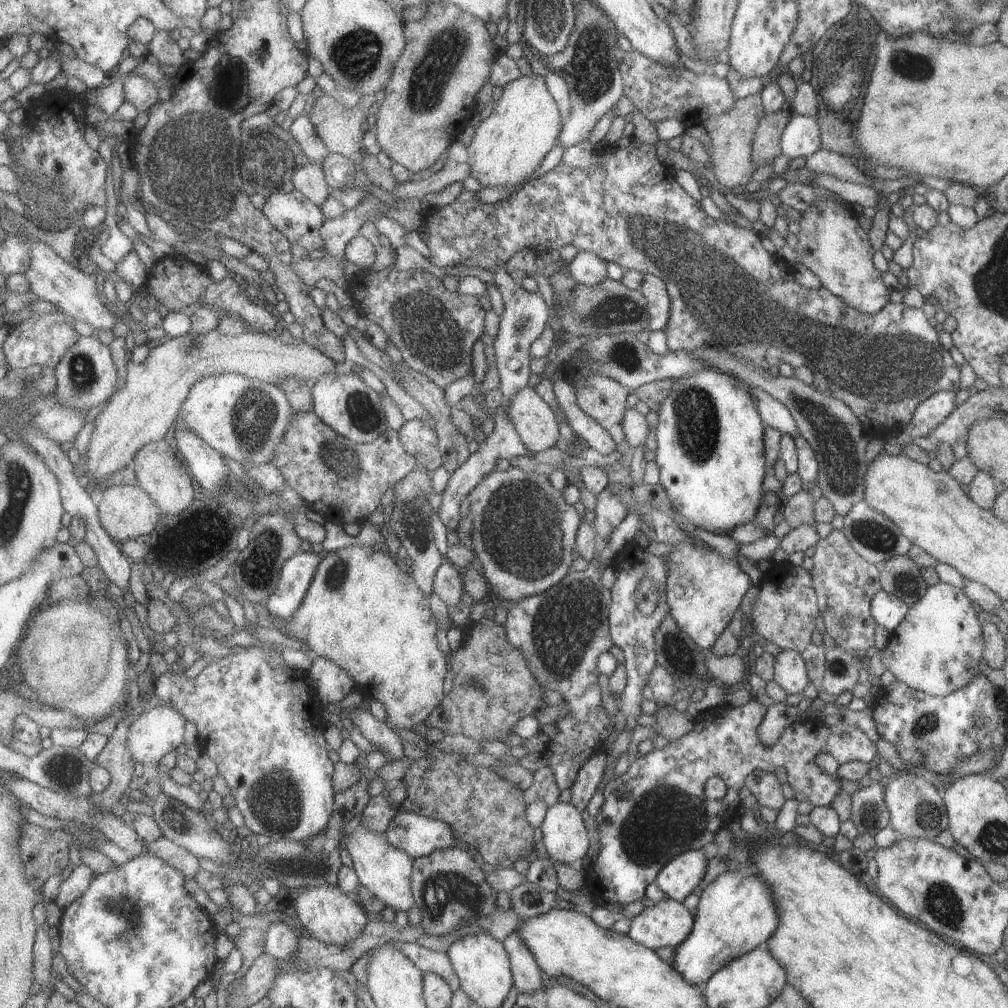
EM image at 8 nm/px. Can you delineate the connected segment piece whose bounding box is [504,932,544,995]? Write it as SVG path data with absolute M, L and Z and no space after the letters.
M515 932L506 938L504 943L507 952L510 952L515 987L519 994L531 994L543 989L544 970L523 939Z

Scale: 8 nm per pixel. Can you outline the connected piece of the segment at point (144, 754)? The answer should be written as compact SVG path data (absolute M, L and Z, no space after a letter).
M158 706L146 713L139 713L137 718L130 724L129 750L135 760L144 766L149 772L157 767L161 758L181 746L185 742L185 726L187 719L175 706Z

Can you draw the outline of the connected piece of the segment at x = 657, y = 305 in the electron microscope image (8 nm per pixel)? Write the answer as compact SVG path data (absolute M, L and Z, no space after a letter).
M643 273L639 290L647 301L649 315L647 329L649 331L663 331L670 305L664 282L656 276Z

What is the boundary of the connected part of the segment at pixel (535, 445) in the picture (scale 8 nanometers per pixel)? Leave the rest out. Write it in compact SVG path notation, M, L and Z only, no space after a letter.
M522 388L510 400L506 411L529 451L555 448L559 440L557 418L534 388Z

